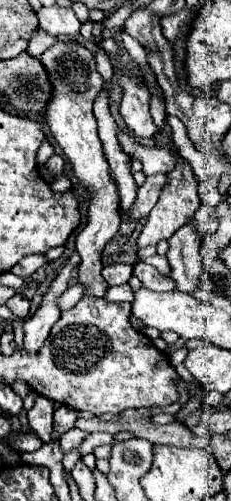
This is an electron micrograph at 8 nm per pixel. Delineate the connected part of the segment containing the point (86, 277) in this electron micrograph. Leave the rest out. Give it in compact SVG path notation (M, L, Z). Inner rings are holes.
M55 42L49 46L41 56L41 64L49 70L49 80L53 82L53 98L45 108L45 120L51 128L53 138L61 146L65 158L73 166L73 174L89 186L91 204L89 204L89 222L77 236L77 252L81 254L77 282L85 286L85 296L105 298L107 284L101 278L101 252L119 230L119 196L117 186L109 174L109 164L103 154L101 140L97 136L97 122L93 116L93 102L103 86L103 78L95 68L95 58L89 48L83 44L69 44L69 42Z

